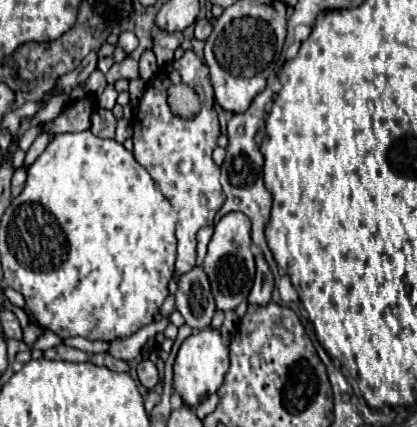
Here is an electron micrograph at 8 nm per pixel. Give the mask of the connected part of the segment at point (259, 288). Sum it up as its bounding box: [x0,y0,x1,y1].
[248,252,274,306]

